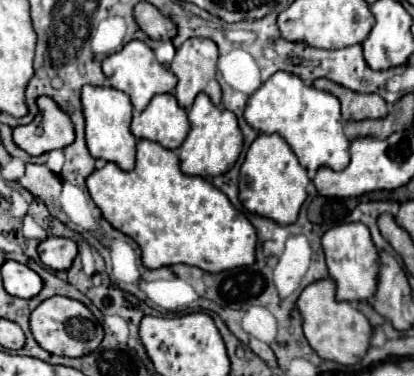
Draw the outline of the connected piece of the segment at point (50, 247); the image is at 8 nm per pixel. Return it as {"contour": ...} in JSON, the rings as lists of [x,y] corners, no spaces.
{"contour":[[[46,237],[38,245],[40,261],[56,271],[68,269],[76,257],[76,243],[66,237]]]}

